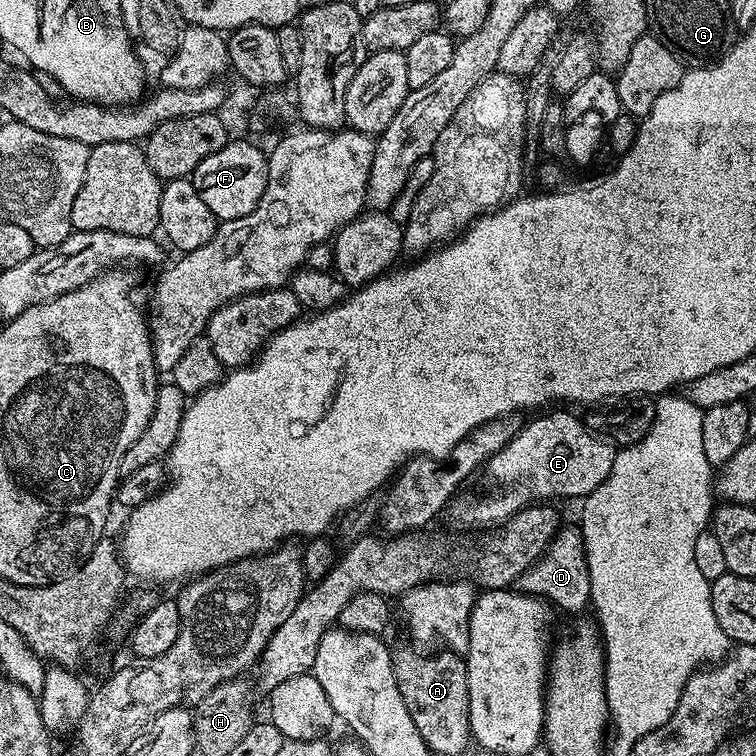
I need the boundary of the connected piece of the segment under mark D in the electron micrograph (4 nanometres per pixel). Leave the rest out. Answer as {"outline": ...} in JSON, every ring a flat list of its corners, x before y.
{"outline":[[561,527,551,540,547,550,527,570,519,575,514,585,515,591,529,596,545,599,553,607,579,615,584,608,589,607,591,601,589,568,586,566,584,540,577,527]]}

